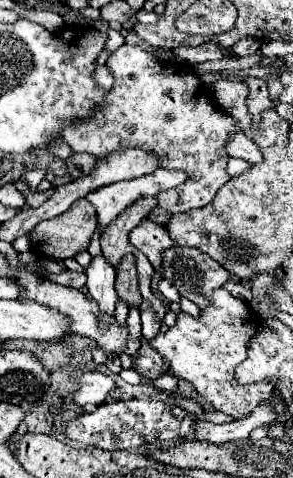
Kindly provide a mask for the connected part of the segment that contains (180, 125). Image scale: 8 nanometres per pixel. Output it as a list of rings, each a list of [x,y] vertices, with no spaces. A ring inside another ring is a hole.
[[[121,45],[117,51],[109,55],[105,67],[111,71],[115,79],[111,91],[105,95],[103,103],[99,103],[93,109],[93,119],[69,119],[69,123],[65,123],[65,127],[61,129],[61,139],[73,151],[85,151],[93,157],[105,157],[107,153],[125,147],[141,147],[149,151],[153,149],[161,155],[161,167],[183,169],[189,175],[183,185],[157,195],[159,207],[163,207],[169,213],[185,213],[191,209],[207,207],[217,195],[219,187],[223,187],[223,183],[229,181],[229,173],[225,169],[229,159],[225,153],[225,143],[231,131],[241,129],[239,123],[231,115],[223,113],[217,105],[213,105],[211,89],[203,85],[203,81],[195,75],[193,67],[187,63],[165,63],[155,59],[141,47]]]

